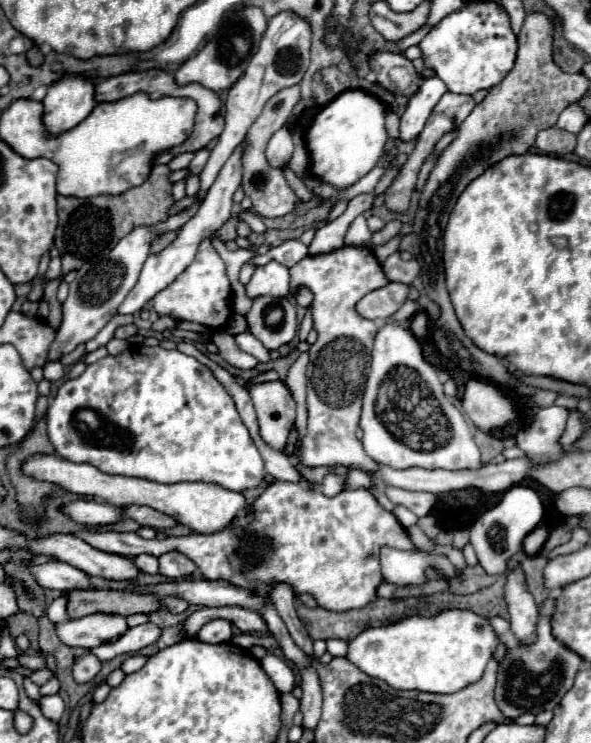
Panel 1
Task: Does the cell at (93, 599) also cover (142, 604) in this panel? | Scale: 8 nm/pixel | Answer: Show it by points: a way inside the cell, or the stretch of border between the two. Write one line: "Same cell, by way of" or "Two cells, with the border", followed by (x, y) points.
Same cell, by way of (118, 604)

